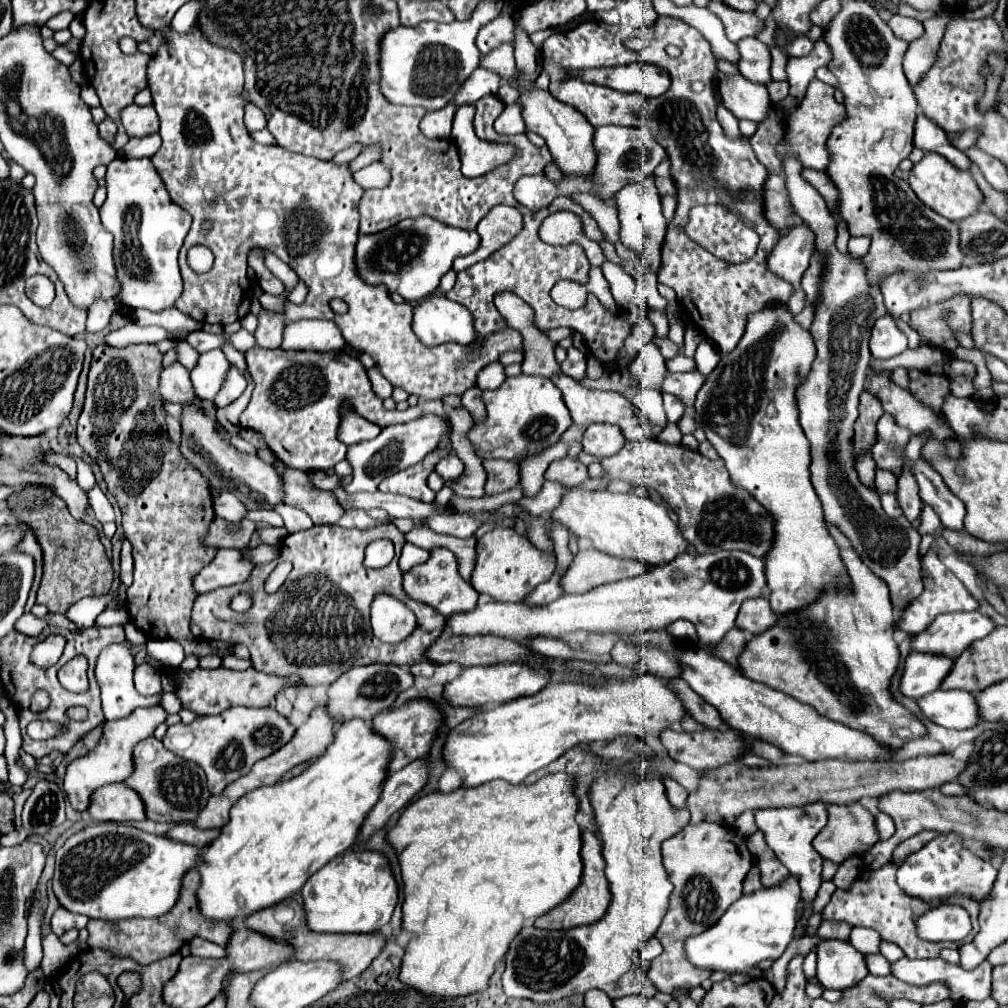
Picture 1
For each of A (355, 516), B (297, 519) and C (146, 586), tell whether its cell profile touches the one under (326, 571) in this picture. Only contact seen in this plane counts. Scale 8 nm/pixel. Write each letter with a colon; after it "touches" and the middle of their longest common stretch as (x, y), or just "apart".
A: touches (359, 528)
B: touches (302, 530)
C: touches (198, 637)

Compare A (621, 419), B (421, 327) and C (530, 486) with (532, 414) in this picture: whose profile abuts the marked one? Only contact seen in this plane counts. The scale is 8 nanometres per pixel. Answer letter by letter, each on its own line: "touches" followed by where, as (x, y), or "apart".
A: touches (563, 399)
B: apart
C: touches (544, 448)

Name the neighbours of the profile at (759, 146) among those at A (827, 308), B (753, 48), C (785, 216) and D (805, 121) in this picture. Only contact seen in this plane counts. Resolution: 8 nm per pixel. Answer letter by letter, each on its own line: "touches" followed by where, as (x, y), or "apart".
A: touches (781, 167)
B: apart
C: touches (775, 174)
D: touches (780, 141)

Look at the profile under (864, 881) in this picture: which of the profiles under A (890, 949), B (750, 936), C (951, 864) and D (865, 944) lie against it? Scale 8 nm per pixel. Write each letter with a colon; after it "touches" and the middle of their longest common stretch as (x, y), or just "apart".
A: touches (897, 945)
B: apart
C: touches (904, 890)
D: touches (870, 928)

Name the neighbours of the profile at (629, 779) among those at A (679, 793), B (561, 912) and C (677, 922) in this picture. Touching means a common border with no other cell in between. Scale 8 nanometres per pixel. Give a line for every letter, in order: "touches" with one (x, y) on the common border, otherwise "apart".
A: touches (668, 797)
B: touches (608, 890)
C: touches (666, 875)

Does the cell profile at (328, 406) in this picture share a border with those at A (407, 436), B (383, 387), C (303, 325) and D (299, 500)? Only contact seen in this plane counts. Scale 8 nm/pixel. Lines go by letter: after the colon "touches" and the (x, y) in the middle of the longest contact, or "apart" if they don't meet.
A: touches (415, 418)
B: touches (371, 386)
C: touches (311, 351)
D: touches (296, 468)

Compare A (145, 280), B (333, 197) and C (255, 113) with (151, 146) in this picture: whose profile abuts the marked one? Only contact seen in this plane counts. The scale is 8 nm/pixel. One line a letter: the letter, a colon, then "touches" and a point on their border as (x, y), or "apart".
A: touches (133, 158)
B: touches (160, 145)
C: apart

